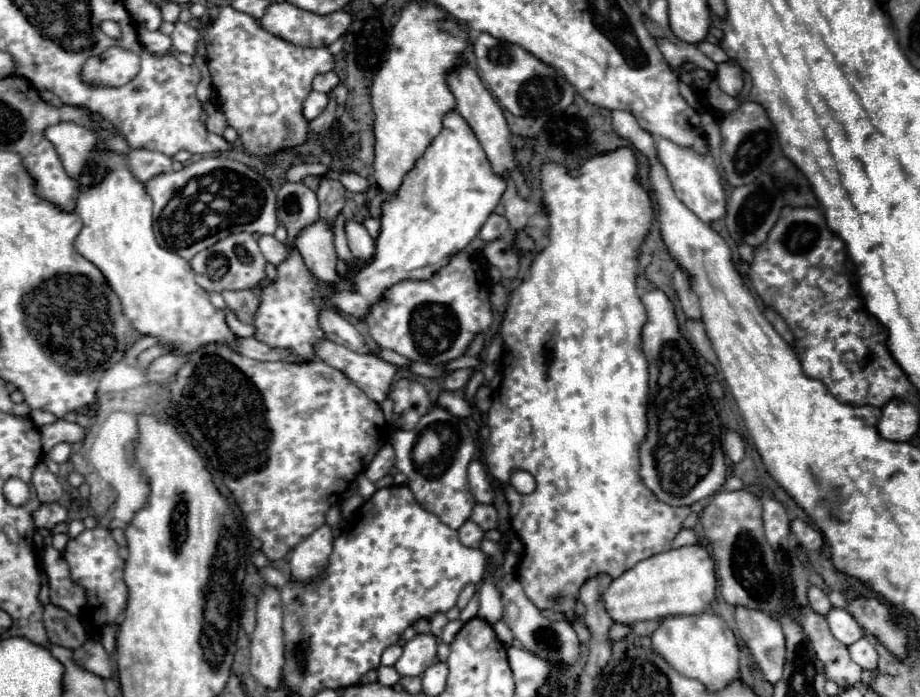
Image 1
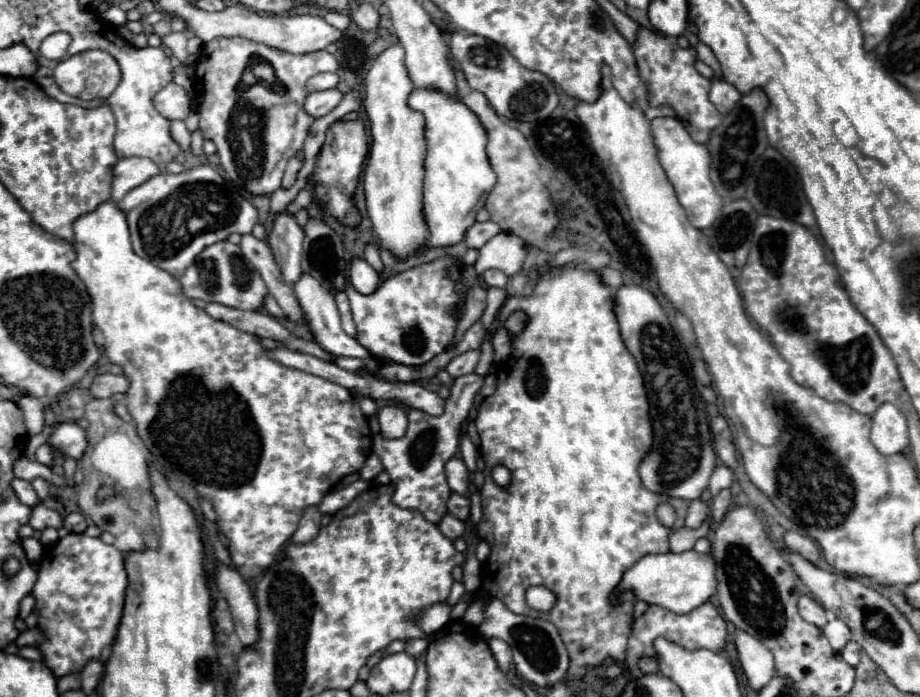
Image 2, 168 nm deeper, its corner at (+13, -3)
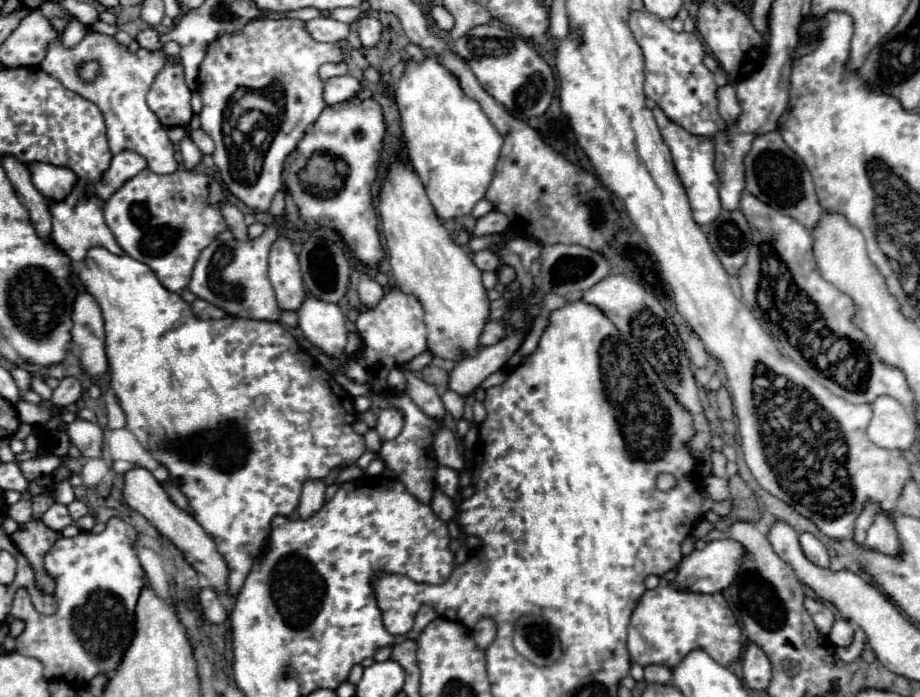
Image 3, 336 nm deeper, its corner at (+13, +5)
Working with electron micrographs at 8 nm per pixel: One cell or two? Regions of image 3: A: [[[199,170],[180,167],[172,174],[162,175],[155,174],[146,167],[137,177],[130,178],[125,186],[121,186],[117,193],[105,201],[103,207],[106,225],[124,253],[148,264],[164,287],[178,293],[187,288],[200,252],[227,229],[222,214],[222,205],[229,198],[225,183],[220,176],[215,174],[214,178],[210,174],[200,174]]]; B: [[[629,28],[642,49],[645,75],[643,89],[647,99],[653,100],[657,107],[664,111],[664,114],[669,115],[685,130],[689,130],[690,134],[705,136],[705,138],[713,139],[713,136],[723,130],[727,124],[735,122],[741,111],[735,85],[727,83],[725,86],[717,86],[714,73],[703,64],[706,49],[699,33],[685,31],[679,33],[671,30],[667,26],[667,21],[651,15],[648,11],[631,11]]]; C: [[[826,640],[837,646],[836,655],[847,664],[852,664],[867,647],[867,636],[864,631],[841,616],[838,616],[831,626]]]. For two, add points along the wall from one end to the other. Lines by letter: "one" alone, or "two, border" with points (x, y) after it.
A: one
B: two, border (718, 87), (715, 91), (716, 107), (719, 115), (727, 123)
C: two, border (854, 626), (851, 641), (847, 645), (837, 647)

